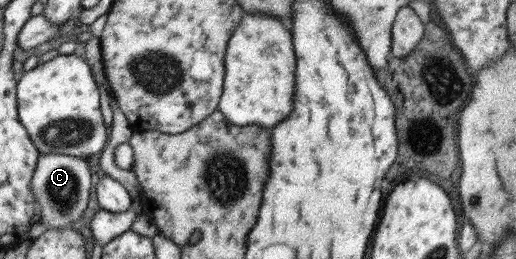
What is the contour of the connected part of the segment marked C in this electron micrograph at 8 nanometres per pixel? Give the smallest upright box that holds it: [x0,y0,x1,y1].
[29,153,91,229]

